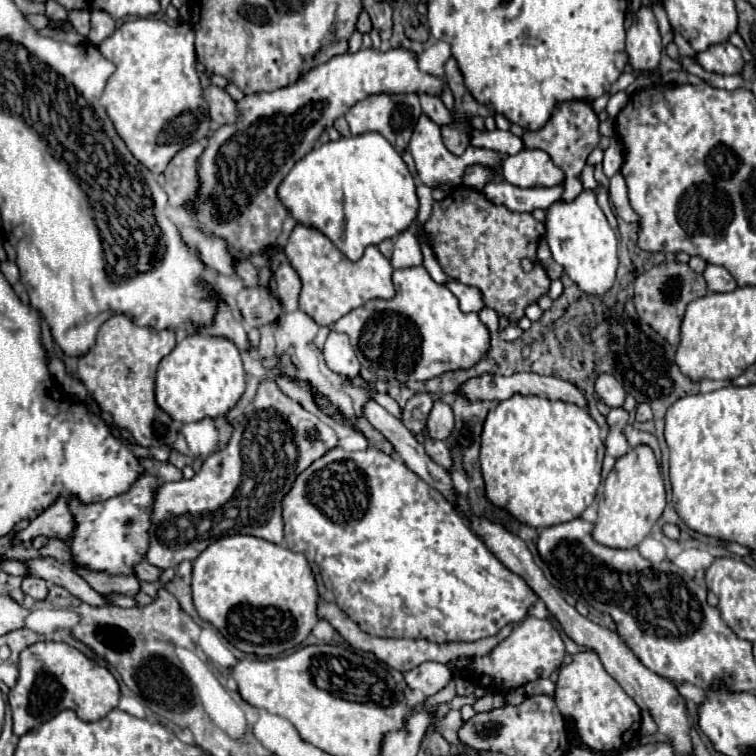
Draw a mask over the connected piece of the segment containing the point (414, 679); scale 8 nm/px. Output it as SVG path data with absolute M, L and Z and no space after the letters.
M421 663L419 667L405 673L405 681L411 689L421 689L425 695L435 695L449 685L453 673L443 663Z

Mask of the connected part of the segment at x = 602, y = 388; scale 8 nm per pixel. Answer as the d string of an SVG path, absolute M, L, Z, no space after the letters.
M599 375L595 383L595 393L599 395L599 401L603 401L607 407L621 407L625 403L625 389L613 375Z

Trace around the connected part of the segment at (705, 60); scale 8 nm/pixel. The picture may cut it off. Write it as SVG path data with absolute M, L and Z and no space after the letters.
M731 43L713 45L705 53L699 53L695 59L705 71L713 71L719 75L737 75L745 65L741 51Z

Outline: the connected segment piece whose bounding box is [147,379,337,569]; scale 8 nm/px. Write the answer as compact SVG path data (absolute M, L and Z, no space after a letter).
M273 379L263 381L239 443L235 431L235 437L219 453L203 461L193 479L159 487L147 561L161 569L177 567L185 559L197 559L215 539L239 533L283 543L283 495L293 487L299 473L333 447L337 447L337 435L329 425L283 395Z

